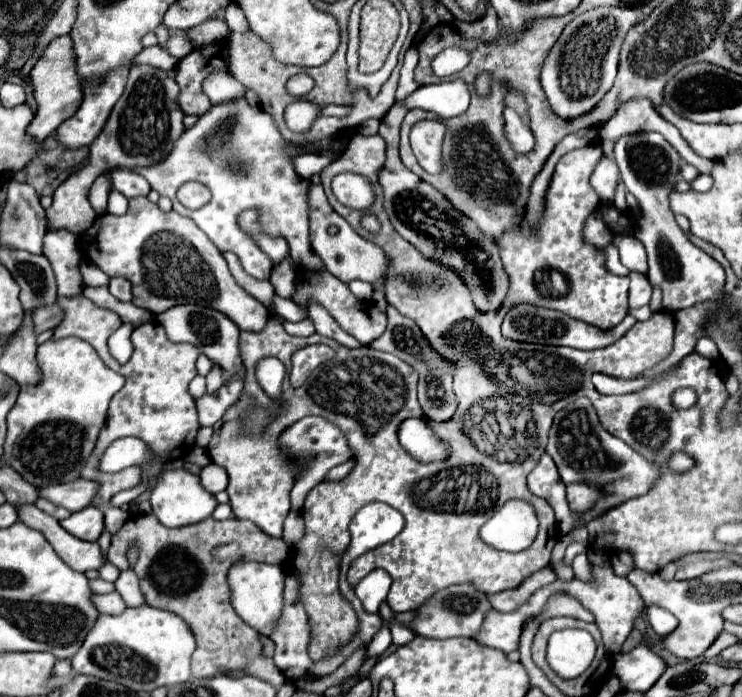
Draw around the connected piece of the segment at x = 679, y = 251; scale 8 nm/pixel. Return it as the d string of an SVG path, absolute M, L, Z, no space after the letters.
M625 134L615 142L615 162L619 166L621 180L625 182L627 192L637 198L643 210L643 218L635 224L633 236L641 240L647 250L647 278L651 286L659 286L663 292L661 308L665 312L675 312L701 300L719 298L725 282L721 264L689 242L685 232L675 224L673 214L667 206L667 198L673 192L673 184L679 176L681 166L681 158L679 154L675 154L675 148L661 134Z

